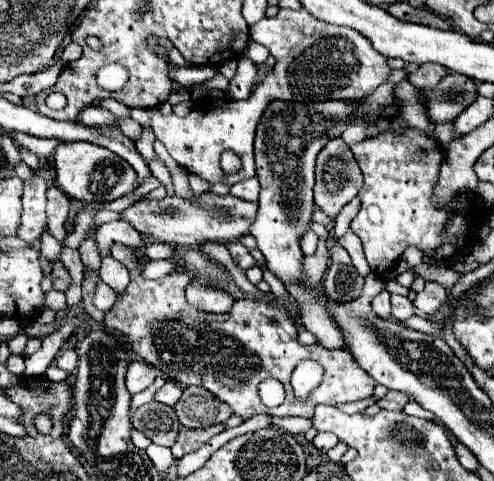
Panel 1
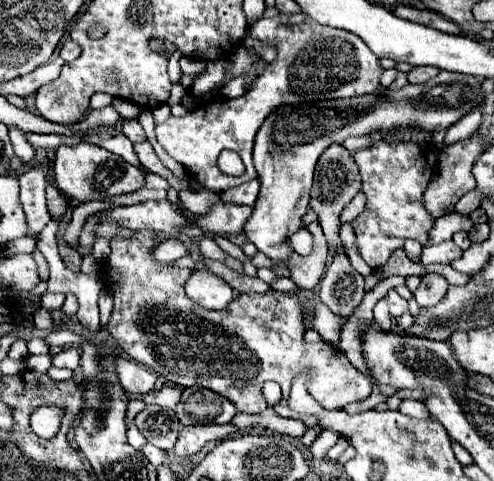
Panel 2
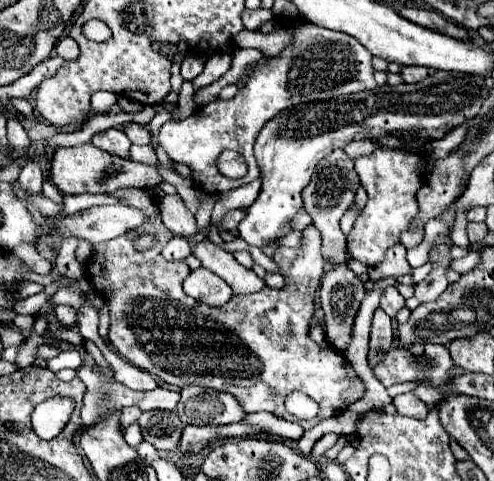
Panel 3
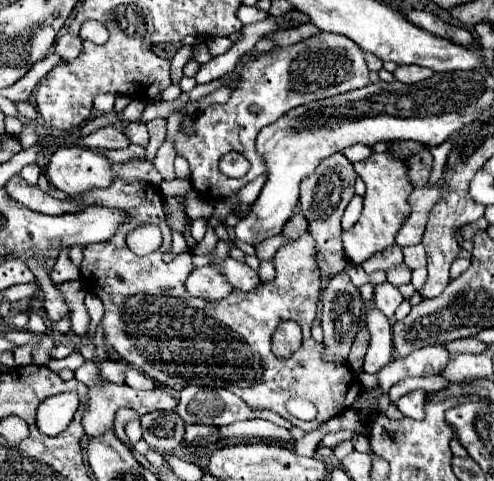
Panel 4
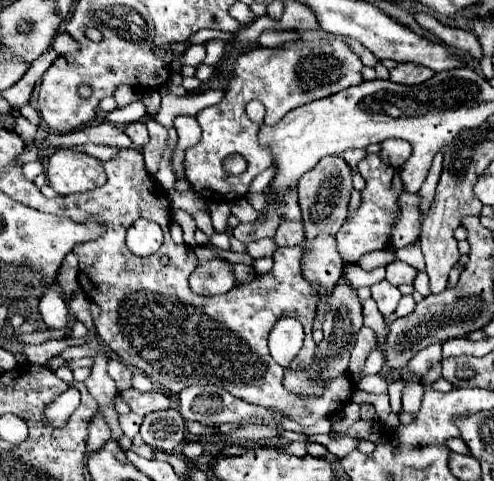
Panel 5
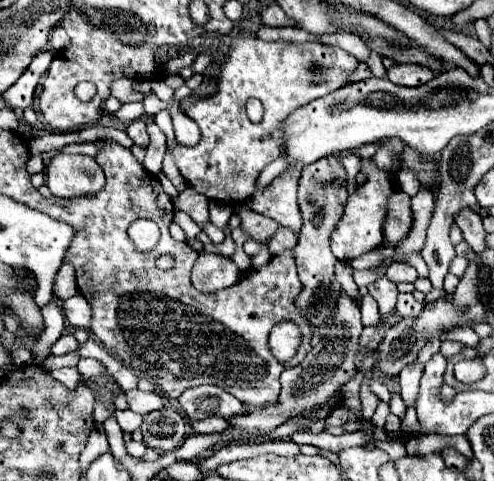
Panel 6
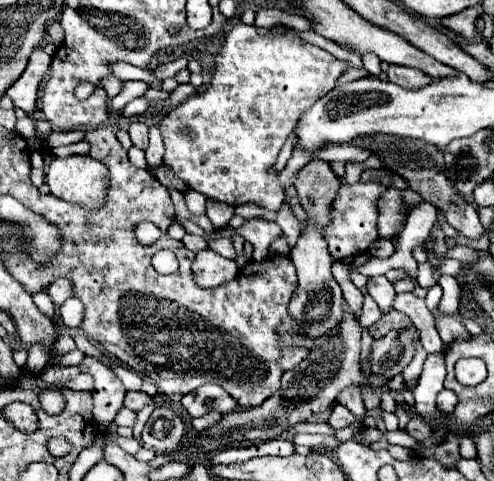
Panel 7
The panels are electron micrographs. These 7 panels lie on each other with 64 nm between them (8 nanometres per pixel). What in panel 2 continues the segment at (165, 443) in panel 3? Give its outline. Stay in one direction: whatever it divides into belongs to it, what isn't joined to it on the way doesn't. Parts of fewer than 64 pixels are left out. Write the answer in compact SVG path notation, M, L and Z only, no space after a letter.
M146 406L136 418L134 424L144 434L144 438L158 446L160 450L170 452L178 440L180 422L176 420L176 412L160 406Z

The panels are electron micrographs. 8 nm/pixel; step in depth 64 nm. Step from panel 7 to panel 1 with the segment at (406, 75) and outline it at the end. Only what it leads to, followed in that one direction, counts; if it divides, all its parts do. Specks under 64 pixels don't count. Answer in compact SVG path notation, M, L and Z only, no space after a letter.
M422 64L416 72L408 74L408 80L416 88L426 88L426 86L436 86L440 78L444 78L448 70L440 68L440 64Z

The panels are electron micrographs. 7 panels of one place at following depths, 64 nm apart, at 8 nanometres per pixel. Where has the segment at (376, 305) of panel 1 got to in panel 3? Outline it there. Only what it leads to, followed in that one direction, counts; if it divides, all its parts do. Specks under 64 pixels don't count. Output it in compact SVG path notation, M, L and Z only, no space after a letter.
M382 308L374 312L372 330L370 330L370 350L368 350L368 366L374 368L384 354L392 348L394 334L392 334L392 318L386 316Z

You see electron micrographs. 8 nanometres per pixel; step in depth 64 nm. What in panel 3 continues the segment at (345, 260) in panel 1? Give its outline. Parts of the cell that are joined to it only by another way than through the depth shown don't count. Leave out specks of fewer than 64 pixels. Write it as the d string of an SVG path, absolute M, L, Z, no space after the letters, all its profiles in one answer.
M340 264L340 266L336 266L336 268L332 268L330 272L324 274L322 284L320 284L320 304L322 304L322 310L324 310L326 340L330 342L332 348L336 348L340 352L344 352L348 348L354 318L356 318L356 312L360 308L362 298L364 298L364 284L356 278L356 274L346 264Z

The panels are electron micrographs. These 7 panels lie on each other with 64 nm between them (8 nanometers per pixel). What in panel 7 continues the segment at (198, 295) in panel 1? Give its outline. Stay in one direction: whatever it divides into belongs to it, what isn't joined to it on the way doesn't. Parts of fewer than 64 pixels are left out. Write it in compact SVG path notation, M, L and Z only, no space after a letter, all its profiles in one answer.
M202 250L196 254L192 272L198 286L214 288L214 286L234 280L238 276L238 264L234 260L222 258L214 250Z

